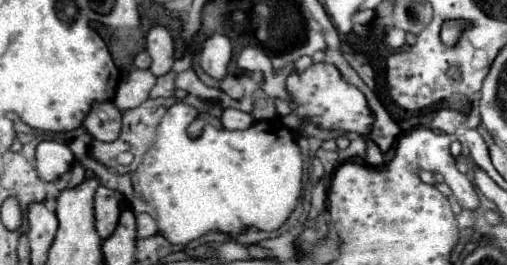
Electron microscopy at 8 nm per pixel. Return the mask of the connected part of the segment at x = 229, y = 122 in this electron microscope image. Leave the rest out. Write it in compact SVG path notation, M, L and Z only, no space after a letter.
M224 109L224 113L222 113L224 129L248 129L254 123L256 123L256 119L250 113L244 113L238 109Z

